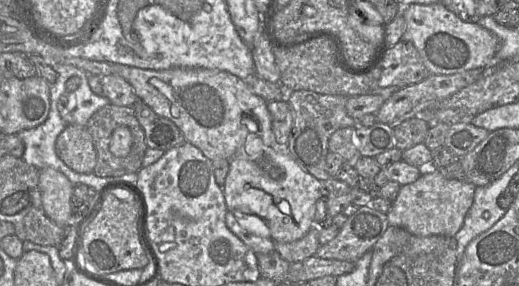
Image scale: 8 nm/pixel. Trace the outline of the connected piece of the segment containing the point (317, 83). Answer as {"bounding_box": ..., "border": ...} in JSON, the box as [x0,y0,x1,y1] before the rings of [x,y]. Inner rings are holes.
{"bounding_box":[274,36,382,97],"border":[[[325,36],[313,38],[290,49],[274,49],[275,64],[280,73],[280,82],[287,91],[308,90],[324,95],[342,95],[346,97],[382,93],[378,87],[381,67],[370,72],[355,74],[341,69],[335,62],[338,53],[335,38]]]}

